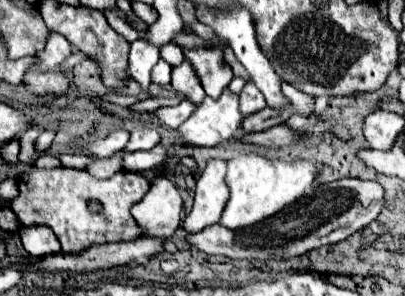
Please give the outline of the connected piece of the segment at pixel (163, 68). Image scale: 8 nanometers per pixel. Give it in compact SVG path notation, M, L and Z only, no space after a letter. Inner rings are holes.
M158 62L158 66L154 66L152 68L152 82L154 84L160 84L160 86L166 86L166 84L170 84L170 66L166 64L166 62Z

